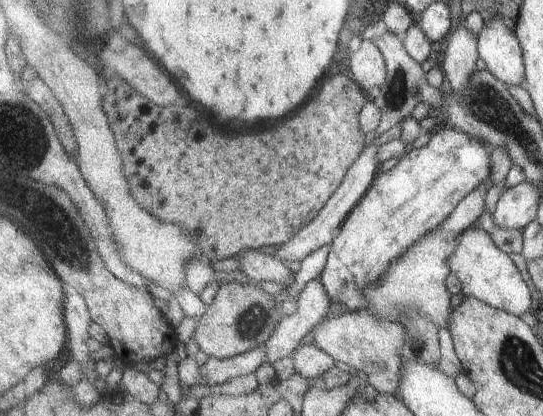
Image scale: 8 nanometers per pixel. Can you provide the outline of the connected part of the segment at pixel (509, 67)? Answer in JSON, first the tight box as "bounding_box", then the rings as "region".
{"bounding_box":[477,19,527,87],"region":[[[491,19],[477,42],[481,65],[505,84],[525,87],[527,73],[523,47],[514,29],[510,31],[500,19]]]}

